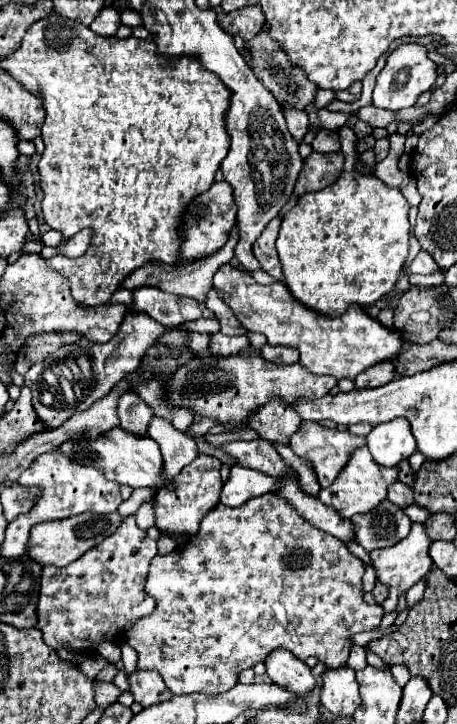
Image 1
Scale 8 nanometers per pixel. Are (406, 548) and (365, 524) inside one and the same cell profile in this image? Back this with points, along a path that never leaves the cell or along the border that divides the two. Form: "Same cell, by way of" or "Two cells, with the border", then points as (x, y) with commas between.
Two cells, with the border (370, 552), (394, 547), (409, 534), (412, 522)

